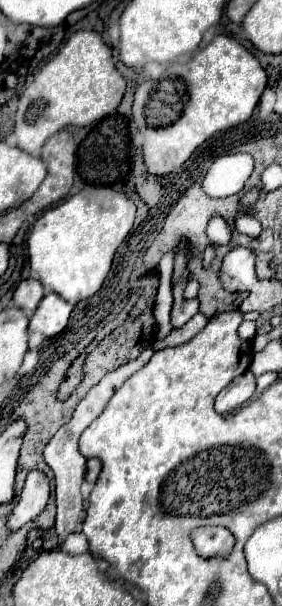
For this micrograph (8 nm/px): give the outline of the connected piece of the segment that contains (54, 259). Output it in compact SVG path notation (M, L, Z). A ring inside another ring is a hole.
M86 186L78 194L60 202L58 206L48 208L36 220L34 228L26 238L32 276L40 280L46 292L56 292L60 298L64 298L70 304L76 304L80 300L94 296L110 272L116 248L124 242L124 238L132 230L134 214L136 214L134 202L110 186Z

